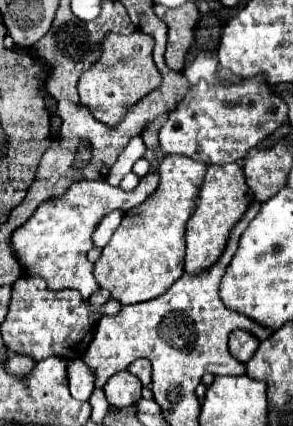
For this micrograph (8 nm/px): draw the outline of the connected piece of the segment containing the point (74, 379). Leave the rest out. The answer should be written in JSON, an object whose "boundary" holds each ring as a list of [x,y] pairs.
{"boundary":[[[82,359],[68,361],[68,381],[70,381],[70,393],[74,399],[79,401],[90,399],[94,389],[94,371]]]}

